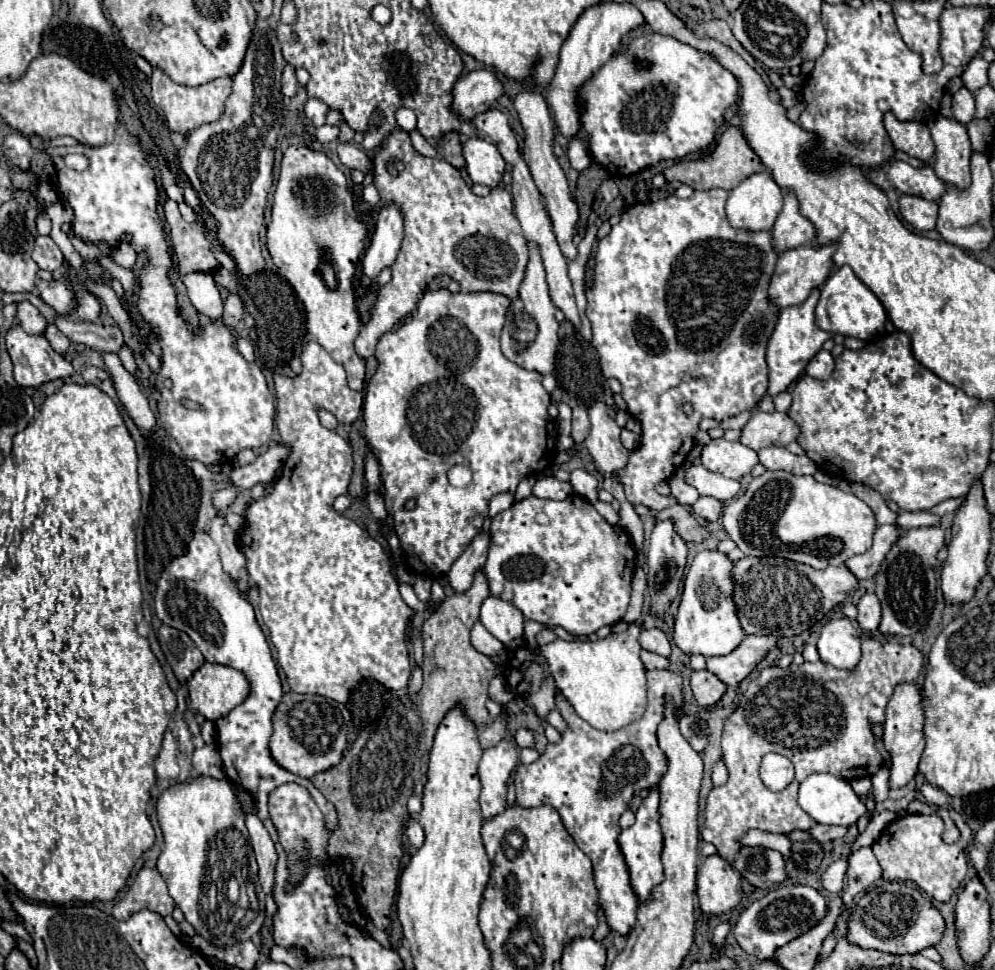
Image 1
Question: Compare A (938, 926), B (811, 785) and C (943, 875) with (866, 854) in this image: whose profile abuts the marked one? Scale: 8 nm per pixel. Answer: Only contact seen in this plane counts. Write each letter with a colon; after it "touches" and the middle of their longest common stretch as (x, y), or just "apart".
A: touches (874, 884)
B: apart
C: touches (878, 862)

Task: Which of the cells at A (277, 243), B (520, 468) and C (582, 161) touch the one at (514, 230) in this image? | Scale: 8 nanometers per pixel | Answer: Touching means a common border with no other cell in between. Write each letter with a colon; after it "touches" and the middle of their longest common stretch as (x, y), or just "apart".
A: touches (354, 346)
B: touches (400, 322)
C: apart

